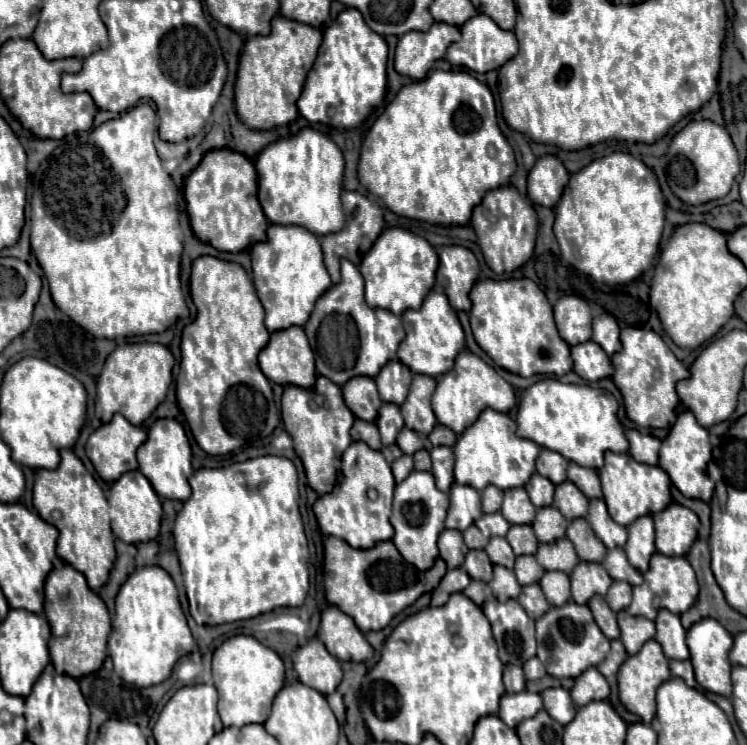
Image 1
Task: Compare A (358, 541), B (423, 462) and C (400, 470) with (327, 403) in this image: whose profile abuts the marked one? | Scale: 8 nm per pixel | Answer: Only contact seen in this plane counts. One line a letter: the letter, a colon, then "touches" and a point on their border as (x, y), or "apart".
A: touches (330, 491)
B: apart
C: apart

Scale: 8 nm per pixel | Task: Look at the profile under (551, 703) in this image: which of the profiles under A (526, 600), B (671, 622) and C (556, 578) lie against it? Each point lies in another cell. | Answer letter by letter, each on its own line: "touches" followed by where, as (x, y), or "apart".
A: apart
B: apart
C: apart

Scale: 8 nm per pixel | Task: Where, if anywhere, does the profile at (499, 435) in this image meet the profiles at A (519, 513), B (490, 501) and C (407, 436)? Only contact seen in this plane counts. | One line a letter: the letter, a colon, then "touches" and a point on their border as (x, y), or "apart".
A: touches (513, 487)
B: touches (492, 485)
C: apart

